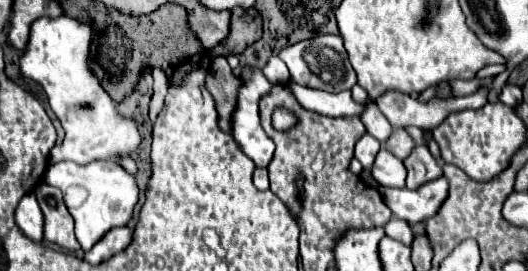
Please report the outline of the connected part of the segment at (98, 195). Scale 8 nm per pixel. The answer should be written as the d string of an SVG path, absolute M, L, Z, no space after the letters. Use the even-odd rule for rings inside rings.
M59 161L47 169L45 181L63 191L65 205L75 219L75 235L83 251L89 251L109 229L127 225L139 199L139 187L133 175L115 161L95 161L85 167L75 165L73 161Z

